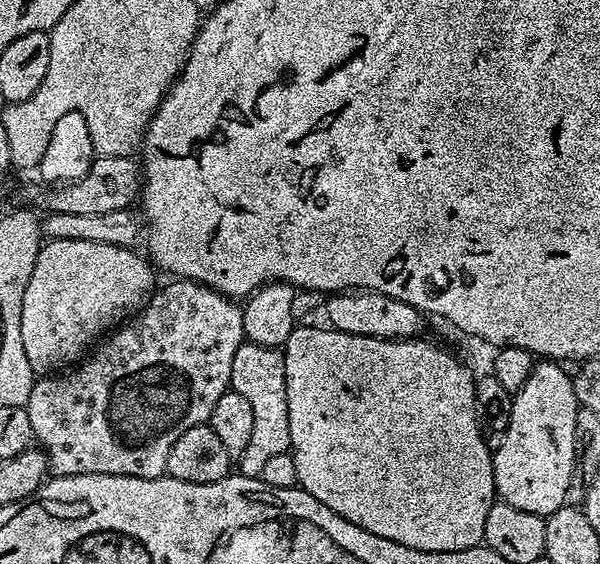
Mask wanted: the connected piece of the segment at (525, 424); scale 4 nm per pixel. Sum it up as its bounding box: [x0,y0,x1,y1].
[492,359,579,517]

